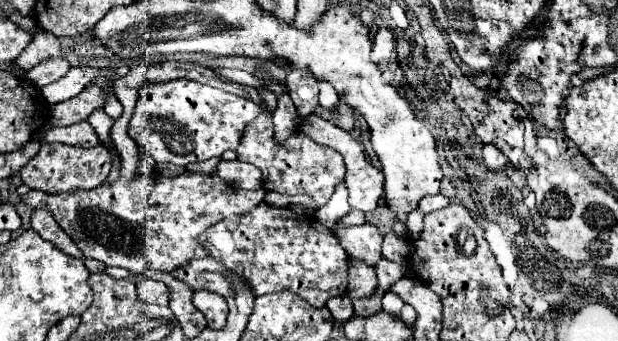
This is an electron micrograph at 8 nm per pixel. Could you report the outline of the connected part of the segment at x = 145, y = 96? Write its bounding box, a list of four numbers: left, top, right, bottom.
[129,78,261,166]

